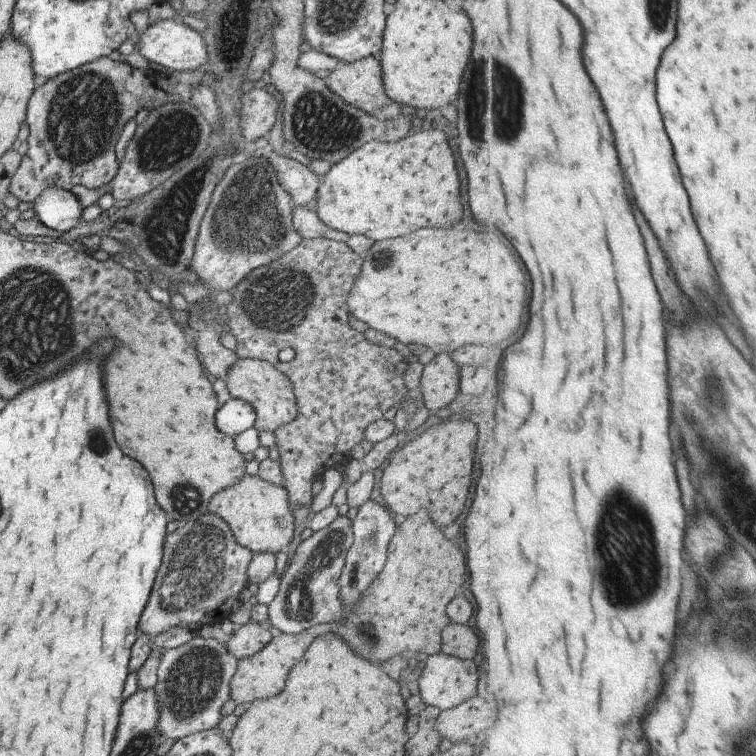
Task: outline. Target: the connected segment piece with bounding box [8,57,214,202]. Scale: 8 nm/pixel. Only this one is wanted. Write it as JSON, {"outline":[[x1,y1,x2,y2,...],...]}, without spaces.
{"outline":[[107,57,85,63,73,70,56,74,32,92,26,104,26,125,29,129,27,150,20,156,20,163,13,173,8,192,20,201,34,201,41,192,50,188,70,191,75,184,85,188,99,188,109,183,116,175,118,164,115,159,115,142,123,130,123,125,133,119,139,108,155,110,165,103,176,103,190,100,192,89,196,85,211,88,214,84,214,74,201,68,195,71,173,71,168,75,167,93,165,94,157,82,159,77,146,75,145,70,132,67,125,61,114,61]]}

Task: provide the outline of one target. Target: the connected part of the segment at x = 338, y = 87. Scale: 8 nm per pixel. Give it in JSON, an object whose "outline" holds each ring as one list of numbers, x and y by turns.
{"outline":[[365,57,352,63,340,64,328,74,323,74,324,85,347,104,361,109,380,121,401,119,401,104,391,100,384,91,382,66,375,57]]}

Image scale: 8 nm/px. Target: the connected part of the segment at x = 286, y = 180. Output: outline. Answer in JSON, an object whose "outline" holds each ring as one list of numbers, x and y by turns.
{"outline":[[281,155,271,156,274,161,277,182,289,193,293,208,305,204,316,196,319,177,305,166]]}

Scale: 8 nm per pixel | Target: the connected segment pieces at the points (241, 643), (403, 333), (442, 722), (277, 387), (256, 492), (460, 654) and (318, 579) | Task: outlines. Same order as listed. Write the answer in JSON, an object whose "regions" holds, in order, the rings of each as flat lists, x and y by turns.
{"regions":[[[250,620,235,627,225,646,229,654,239,660,255,654,271,639,269,631,263,628,261,624]],[[423,228,401,238,375,242,367,250,346,307,369,328,404,345,437,346,437,352,449,354,467,344,511,340,525,314,529,316,529,300,525,266,501,236,467,228]],[[472,696,453,708,439,711,434,727,441,739,456,743,481,732,487,722,493,722,495,728,497,698,493,698,493,704,487,704,479,696]],[[237,356,233,364,226,370,223,381,230,397,244,400,253,407,256,417,252,427,255,430,275,432,278,426,285,426,297,416,296,400,291,392,291,382,267,361]],[[245,473,240,481,212,494,206,510,222,518,233,533,237,544,253,554,258,552,275,554,283,548,286,549,291,541,293,519,286,490,271,481,263,480,258,475,251,476]],[[447,624,440,632,440,652,457,658,473,658,477,650,477,638,467,626]],[[337,515,325,528,313,531,293,552,285,572,279,574,278,591,268,604,268,620,281,633,299,634,311,626,333,622,342,612,339,606,337,581,352,543,352,521]]]}

